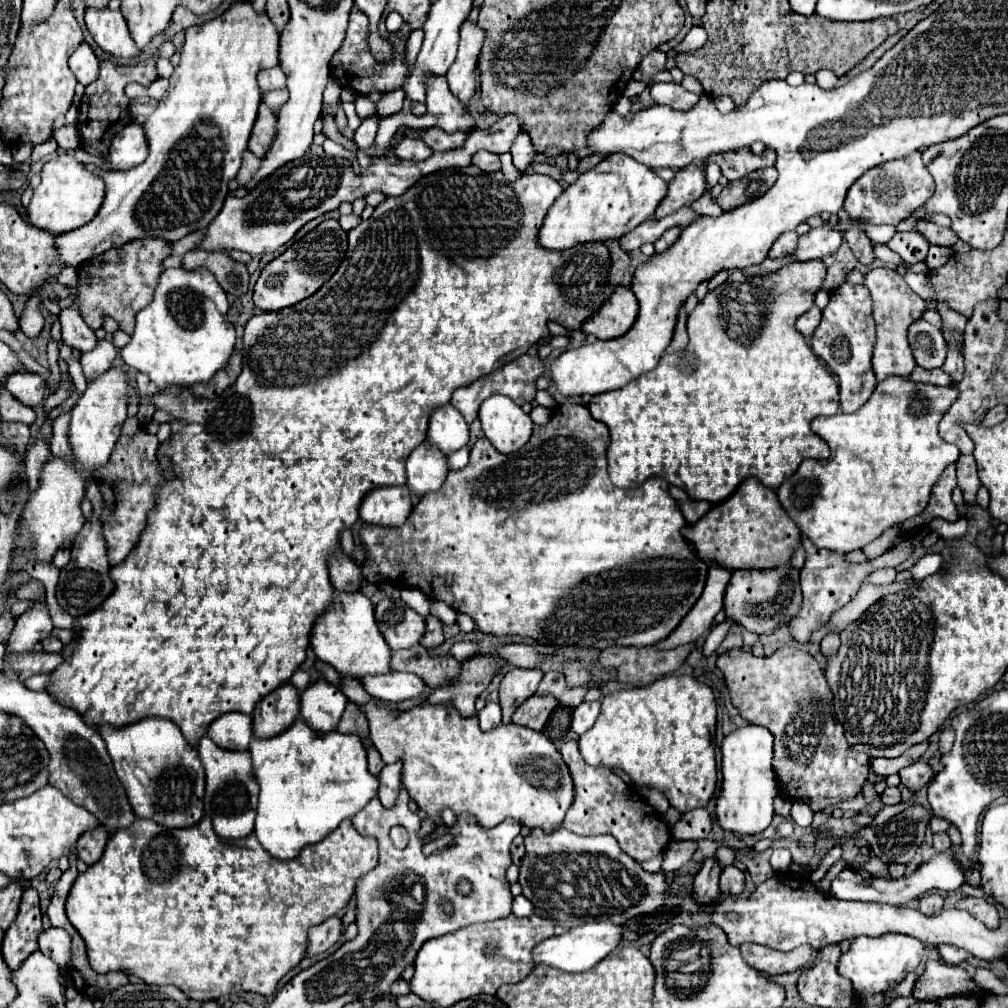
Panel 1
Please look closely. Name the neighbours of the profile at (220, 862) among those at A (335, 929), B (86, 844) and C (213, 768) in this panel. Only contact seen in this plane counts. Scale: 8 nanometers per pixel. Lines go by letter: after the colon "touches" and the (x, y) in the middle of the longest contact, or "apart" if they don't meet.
A: touches (311, 927)
B: touches (102, 852)
C: touches (218, 834)

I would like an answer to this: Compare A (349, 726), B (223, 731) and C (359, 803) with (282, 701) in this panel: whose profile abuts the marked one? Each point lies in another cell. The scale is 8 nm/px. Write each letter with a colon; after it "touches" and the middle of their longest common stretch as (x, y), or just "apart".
A: apart
B: touches (252, 725)
C: touches (276, 734)

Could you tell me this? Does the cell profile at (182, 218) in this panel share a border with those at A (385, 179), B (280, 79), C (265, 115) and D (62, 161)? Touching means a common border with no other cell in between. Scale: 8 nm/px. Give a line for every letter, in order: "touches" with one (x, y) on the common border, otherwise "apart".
A: touches (217, 214)
B: touches (257, 75)
C: touches (253, 126)
D: touches (95, 213)

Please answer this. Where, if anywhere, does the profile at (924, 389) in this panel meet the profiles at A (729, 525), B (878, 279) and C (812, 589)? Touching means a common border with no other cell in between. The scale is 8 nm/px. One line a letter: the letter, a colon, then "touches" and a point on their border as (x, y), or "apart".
A: touches (787, 513)
B: touches (893, 374)
C: touches (823, 547)

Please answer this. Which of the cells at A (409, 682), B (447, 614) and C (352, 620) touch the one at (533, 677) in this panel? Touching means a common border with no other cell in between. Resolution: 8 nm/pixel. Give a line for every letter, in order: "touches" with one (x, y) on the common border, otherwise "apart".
A: apart
B: apart
C: apart

